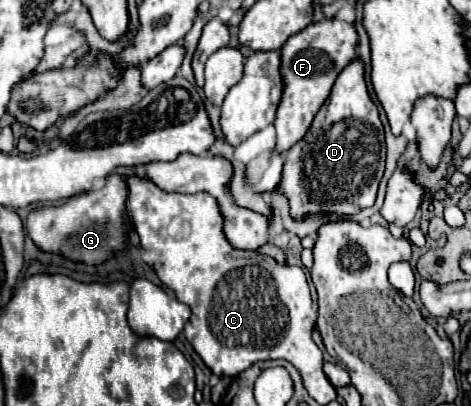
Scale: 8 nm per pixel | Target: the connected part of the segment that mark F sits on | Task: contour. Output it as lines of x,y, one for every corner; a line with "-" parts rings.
322,19
308,25
304,31
288,37
280,49
280,77
282,77
282,99
276,111
276,151
284,153
296,145
312,125
314,115
328,99
330,89
340,71
356,57
358,33
352,23
340,19

